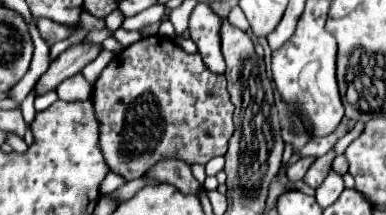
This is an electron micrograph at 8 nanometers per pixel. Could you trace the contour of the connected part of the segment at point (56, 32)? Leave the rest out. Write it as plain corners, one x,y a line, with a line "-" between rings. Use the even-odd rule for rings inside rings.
38,18
36,26
38,26
40,36
46,40
48,46
52,46
52,44
56,44
60,40
66,40
66,38
70,38
76,32
76,30
64,28
62,24
56,24
54,20
48,20
48,18

